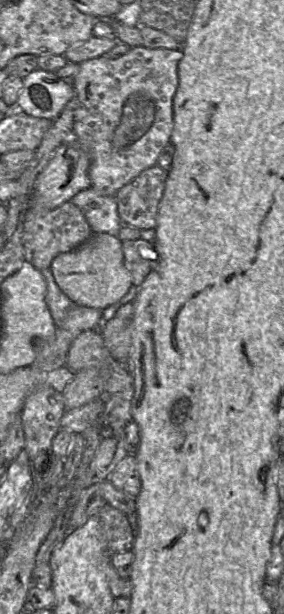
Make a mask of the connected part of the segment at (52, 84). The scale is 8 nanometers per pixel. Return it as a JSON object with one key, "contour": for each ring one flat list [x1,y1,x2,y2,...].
{"contour":[[38,68,23,79,16,109,54,121,74,96,73,84]]}

